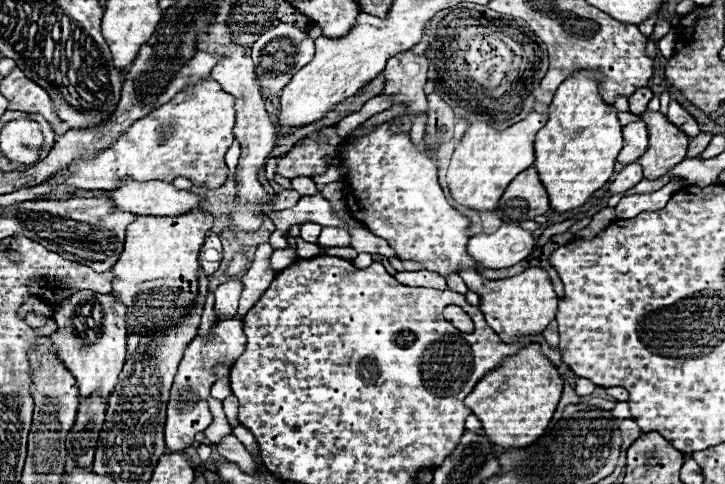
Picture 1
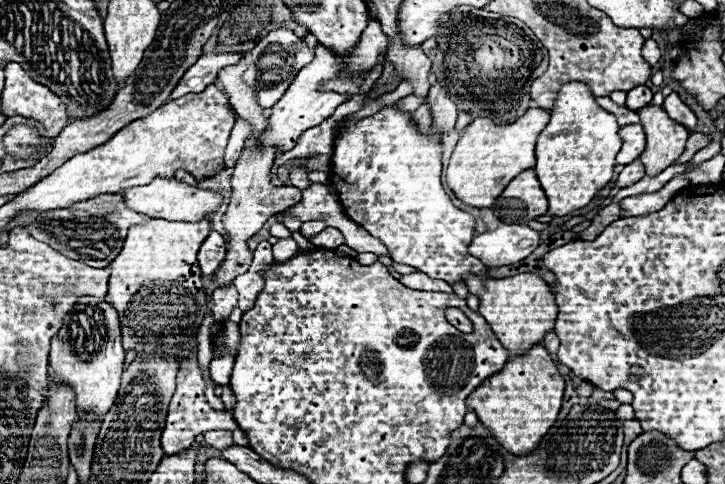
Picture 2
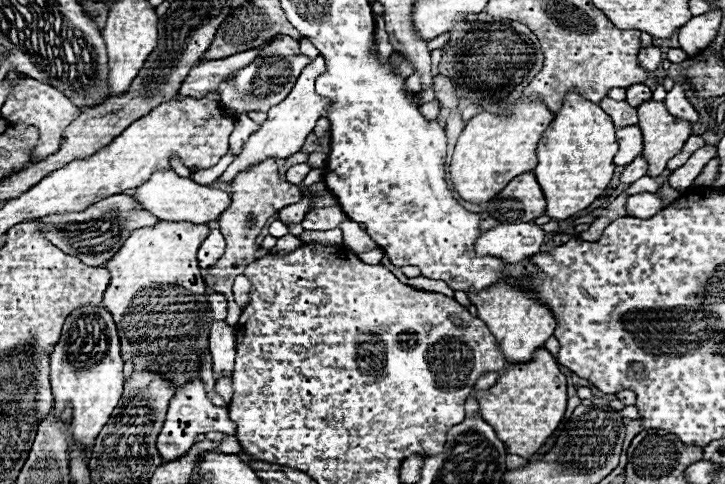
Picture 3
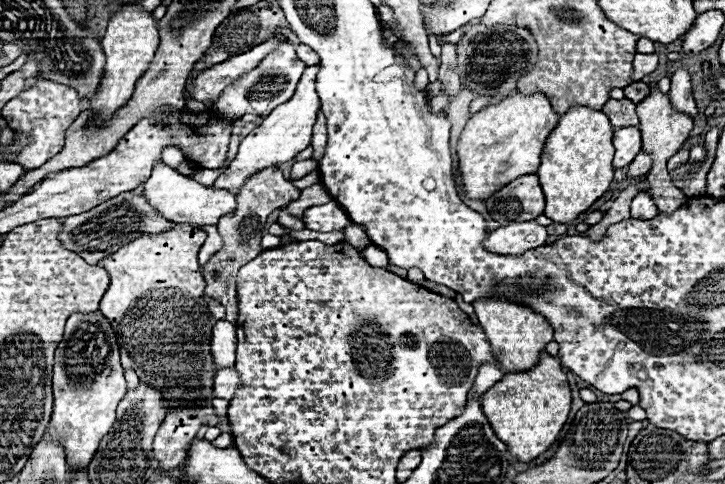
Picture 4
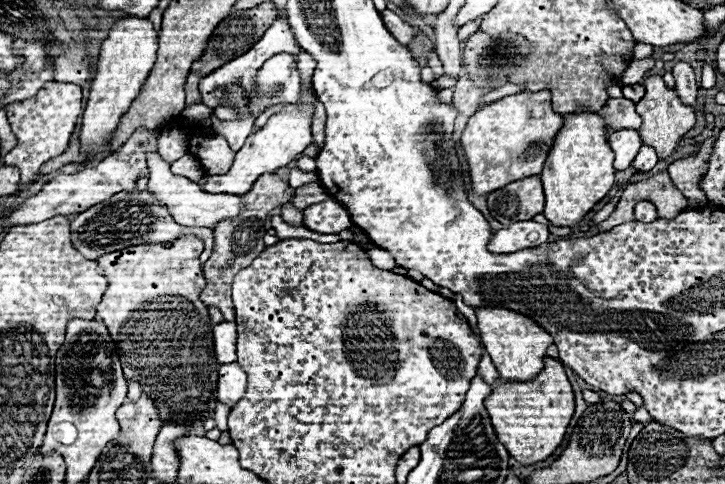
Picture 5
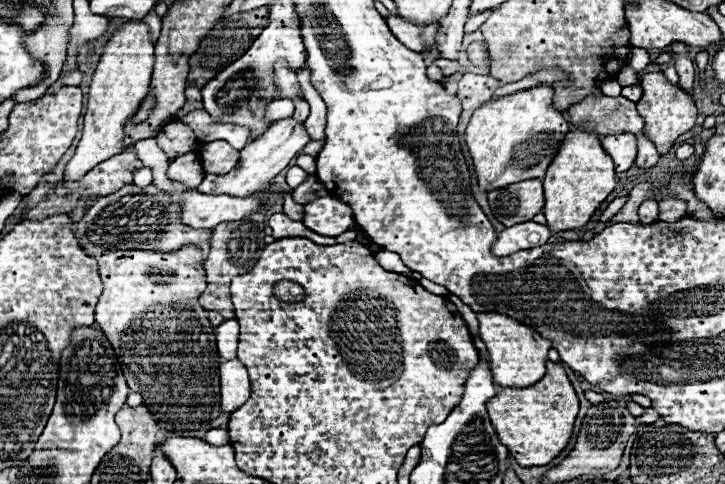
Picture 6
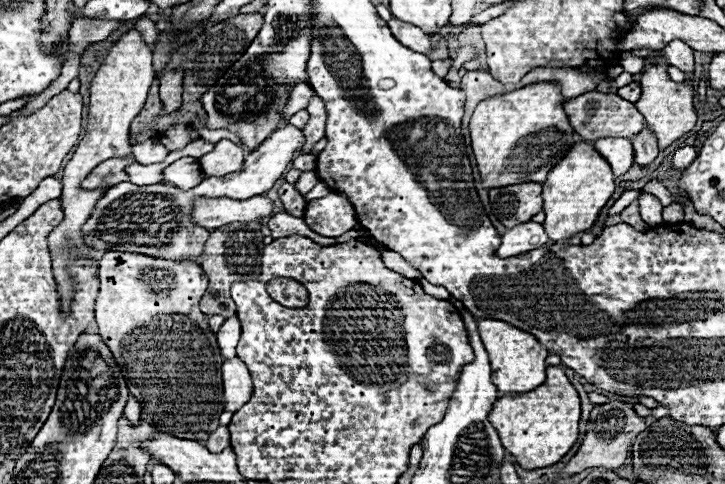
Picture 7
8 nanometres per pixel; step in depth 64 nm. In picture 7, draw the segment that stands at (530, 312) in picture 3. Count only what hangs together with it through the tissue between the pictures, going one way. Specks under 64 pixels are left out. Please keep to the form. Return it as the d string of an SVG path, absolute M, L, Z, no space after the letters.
M484 318L478 320L478 332L480 338L484 342L486 352L490 354L490 366L492 366L492 382L498 388L500 396L508 394L508 392L528 392L534 390L536 386L544 384L546 380L546 356L548 350L546 346L538 344L538 340L534 336L530 336L528 332L522 332L520 328L514 328L512 324L504 322L504 320L492 320L492 318Z

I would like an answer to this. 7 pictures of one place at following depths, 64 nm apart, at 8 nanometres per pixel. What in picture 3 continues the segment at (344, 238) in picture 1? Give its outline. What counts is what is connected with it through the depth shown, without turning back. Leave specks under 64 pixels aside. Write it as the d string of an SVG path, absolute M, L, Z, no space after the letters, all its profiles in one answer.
M326 230L326 232L304 232L300 236L306 244L324 244L324 246L342 246L342 230Z

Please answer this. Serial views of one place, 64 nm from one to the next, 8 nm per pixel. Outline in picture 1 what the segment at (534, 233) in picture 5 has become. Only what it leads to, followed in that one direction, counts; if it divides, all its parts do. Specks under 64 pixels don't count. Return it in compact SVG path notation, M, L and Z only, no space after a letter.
M512 224L500 226L494 234L476 234L468 240L468 254L482 268L500 270L522 262L534 248L534 236Z

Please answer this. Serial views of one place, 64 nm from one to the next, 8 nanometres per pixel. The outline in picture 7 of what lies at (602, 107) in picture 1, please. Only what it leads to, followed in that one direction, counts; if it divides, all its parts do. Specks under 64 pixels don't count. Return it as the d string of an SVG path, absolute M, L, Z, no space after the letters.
M578 140L570 146L564 158L550 170L544 182L544 214L546 214L546 234L550 240L560 242L578 232L586 232L600 210L606 206L610 196L614 194L614 174L610 164L598 156L598 150L588 140Z

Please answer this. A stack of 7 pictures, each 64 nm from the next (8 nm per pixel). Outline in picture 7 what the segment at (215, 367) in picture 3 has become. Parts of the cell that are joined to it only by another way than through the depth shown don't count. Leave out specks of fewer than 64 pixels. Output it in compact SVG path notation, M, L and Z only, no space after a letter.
M236 316L226 318L222 328L218 330L218 346L222 350L224 358L236 357L236 346L240 339L240 321Z

